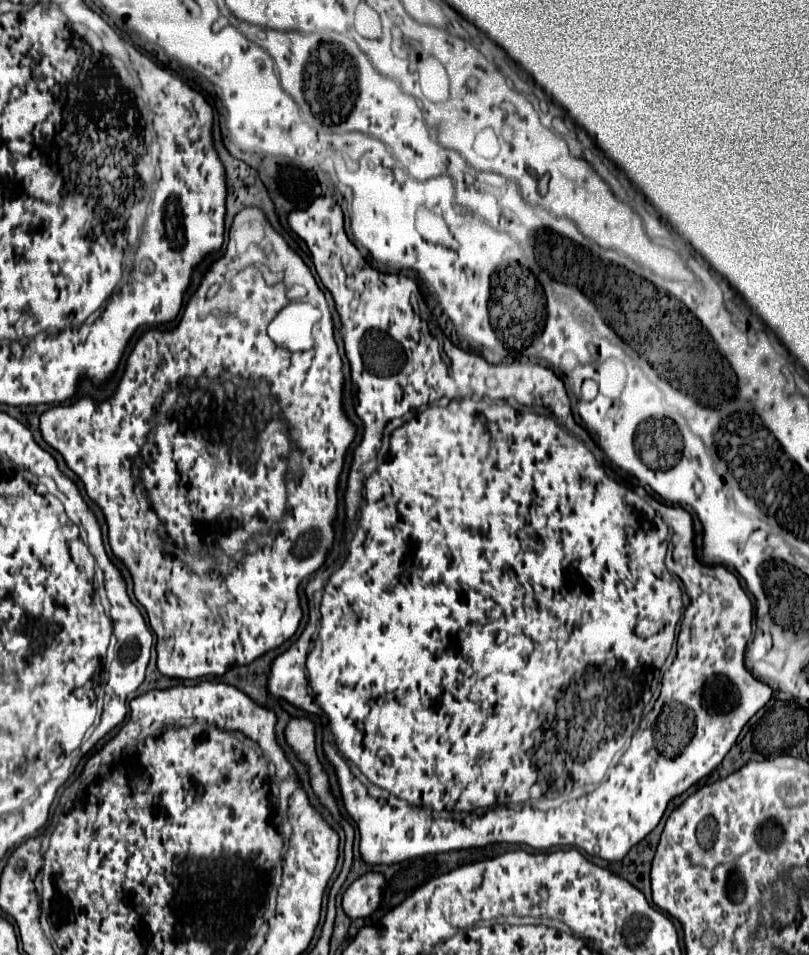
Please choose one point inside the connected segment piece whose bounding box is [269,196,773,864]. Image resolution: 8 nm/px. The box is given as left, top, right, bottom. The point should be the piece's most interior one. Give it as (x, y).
(527, 611)

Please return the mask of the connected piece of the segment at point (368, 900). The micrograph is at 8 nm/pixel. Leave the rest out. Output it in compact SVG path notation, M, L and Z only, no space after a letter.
M367 872L357 878L343 894L343 910L349 918L365 918L373 914L383 898L385 876L379 872Z

